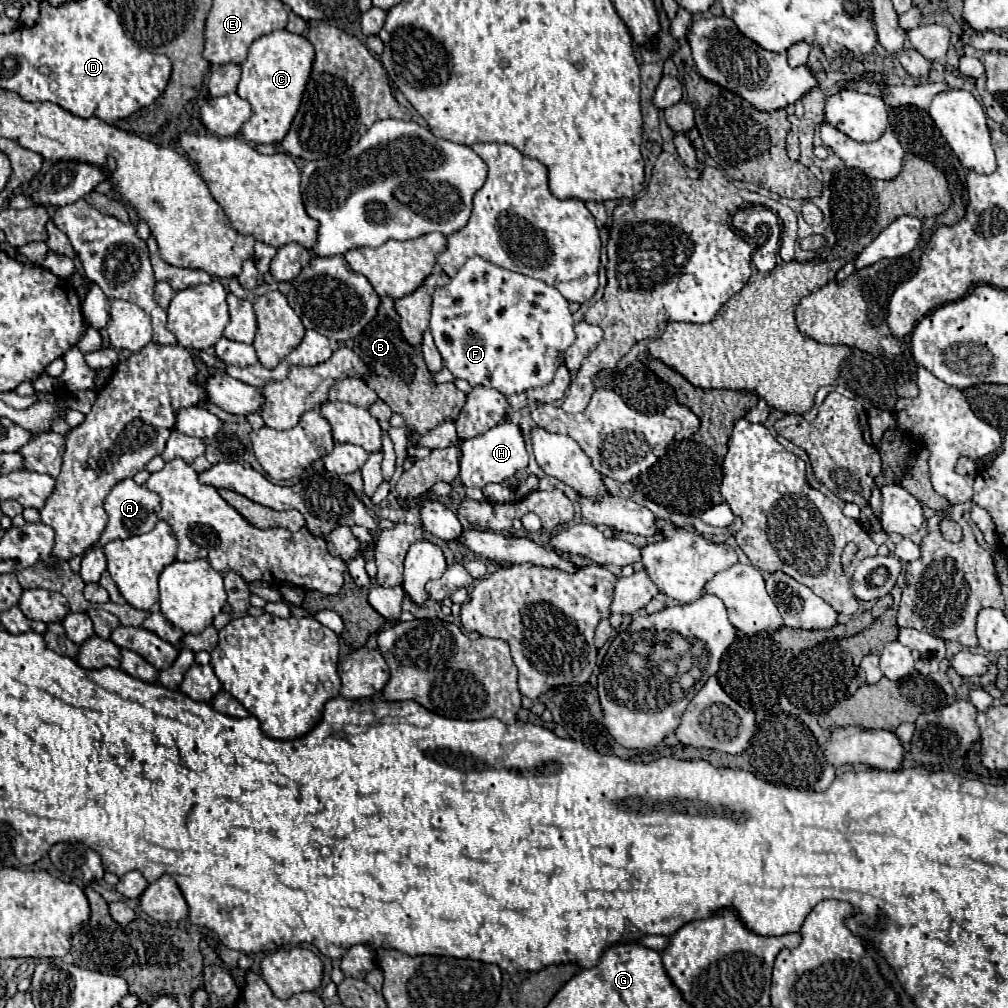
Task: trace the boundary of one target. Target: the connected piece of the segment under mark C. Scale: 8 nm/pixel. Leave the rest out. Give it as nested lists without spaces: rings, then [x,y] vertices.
[[[272,31],[250,45],[248,59],[242,63],[242,79],[238,83],[238,95],[252,105],[252,117],[242,125],[240,133],[246,141],[280,143],[290,129],[290,123],[298,111],[310,69],[314,59],[314,47],[302,35],[288,31]]]

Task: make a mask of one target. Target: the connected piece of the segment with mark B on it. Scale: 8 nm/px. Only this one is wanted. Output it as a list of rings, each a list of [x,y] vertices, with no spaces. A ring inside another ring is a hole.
[[[390,297],[380,299],[378,315],[368,323],[368,327],[364,327],[360,337],[354,339],[352,349],[368,365],[368,373],[364,375],[368,387],[372,387],[376,395],[386,401],[394,413],[400,413],[410,429],[414,429],[410,445],[416,445],[418,435],[440,425],[444,417],[456,419],[458,411],[466,403],[466,395],[456,389],[454,383],[436,383],[432,379],[422,353],[400,335],[400,315],[396,313],[394,299]]]

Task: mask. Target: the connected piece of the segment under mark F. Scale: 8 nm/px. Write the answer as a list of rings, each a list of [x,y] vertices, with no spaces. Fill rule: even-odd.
[[[482,257],[468,259],[448,285],[434,291],[430,331],[444,365],[456,379],[464,379],[472,387],[492,387],[502,395],[524,393],[550,383],[556,369],[564,363],[564,351],[576,339],[572,313],[560,291],[538,279],[496,267]]]

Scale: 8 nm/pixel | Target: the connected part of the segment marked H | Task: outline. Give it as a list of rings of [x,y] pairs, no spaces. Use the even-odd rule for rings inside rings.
[[[500,423],[488,433],[466,439],[460,443],[460,481],[466,487],[484,487],[488,483],[502,483],[504,479],[516,475],[528,467],[528,453],[524,447],[522,433],[512,423]]]

